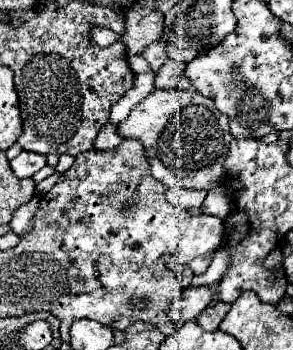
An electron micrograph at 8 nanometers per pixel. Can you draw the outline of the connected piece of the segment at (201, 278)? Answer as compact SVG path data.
M218 251L218 253L216 253L216 259L212 259L210 267L208 267L204 273L194 275L190 285L192 285L192 287L200 287L200 285L214 285L214 283L218 283L220 277L222 277L222 275L226 273L226 269L228 269L228 261L230 261L230 257L228 257L224 251Z

